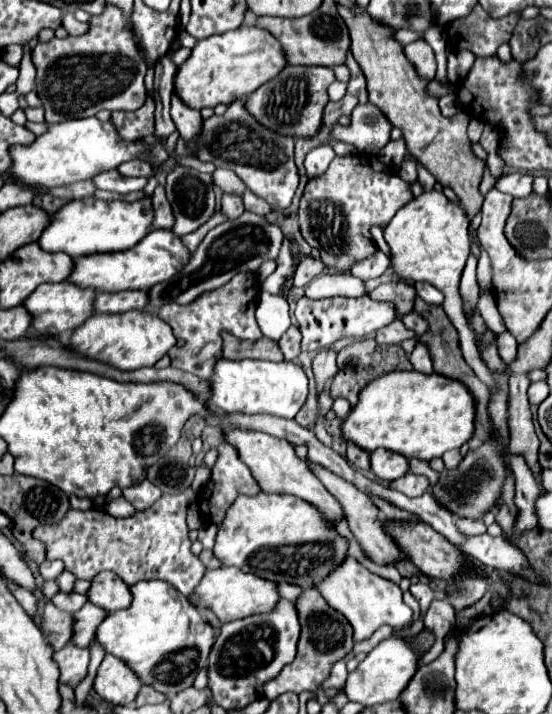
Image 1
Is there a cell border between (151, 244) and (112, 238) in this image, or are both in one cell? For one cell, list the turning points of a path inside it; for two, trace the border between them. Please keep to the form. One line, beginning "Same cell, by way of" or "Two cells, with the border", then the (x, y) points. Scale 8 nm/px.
Two cells, with the border (73, 259), (96, 253), (127, 251), (129, 248), (135, 247), (135, 244), (138, 244), (148, 234), (150, 229)

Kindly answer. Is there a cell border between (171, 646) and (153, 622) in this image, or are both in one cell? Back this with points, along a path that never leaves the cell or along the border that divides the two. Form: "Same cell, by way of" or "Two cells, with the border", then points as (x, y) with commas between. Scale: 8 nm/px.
Same cell, by way of (161, 635)

